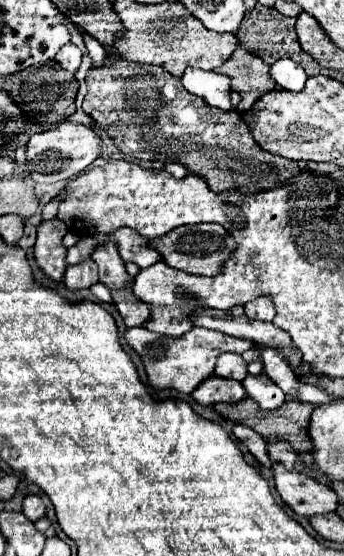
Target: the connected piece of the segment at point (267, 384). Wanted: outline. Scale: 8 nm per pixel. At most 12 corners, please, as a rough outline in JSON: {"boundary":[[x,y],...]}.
{"boundary":[[266,374],[242,380],[248,398],[274,410],[286,394]]}

